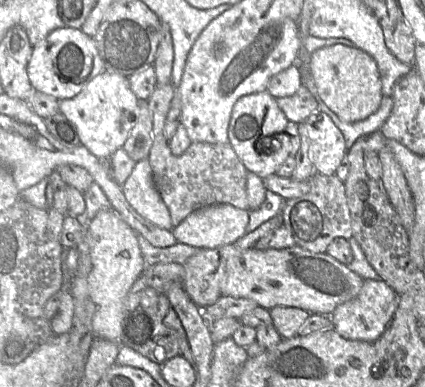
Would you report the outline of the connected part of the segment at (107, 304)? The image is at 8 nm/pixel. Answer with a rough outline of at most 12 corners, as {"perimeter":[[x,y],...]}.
{"perimeter":[[114,210],[88,222],[94,338],[122,345],[124,301],[147,267]]}

